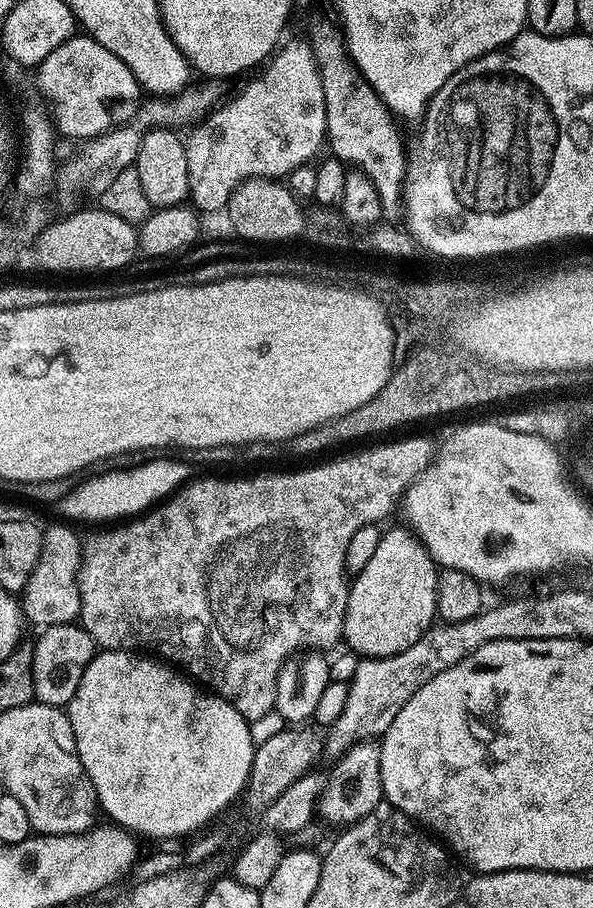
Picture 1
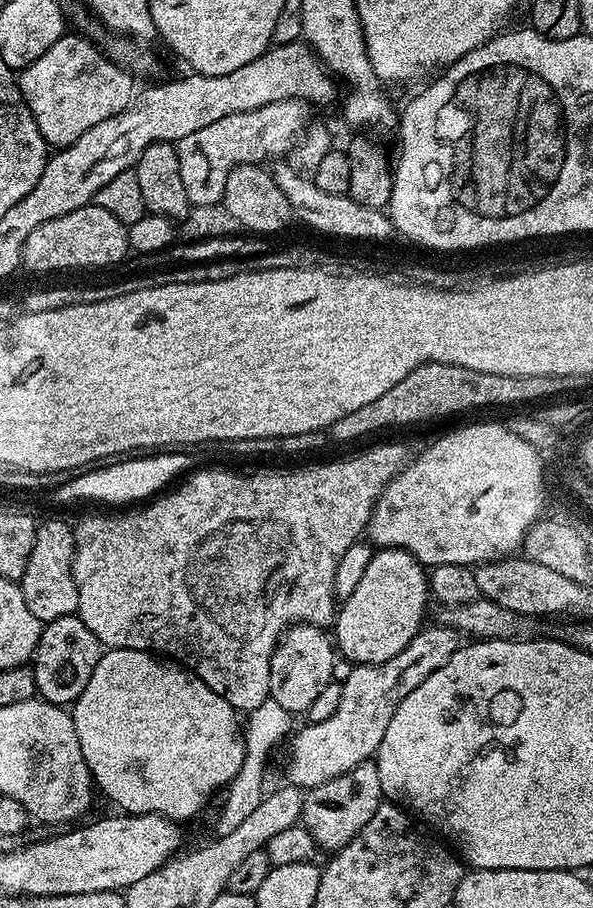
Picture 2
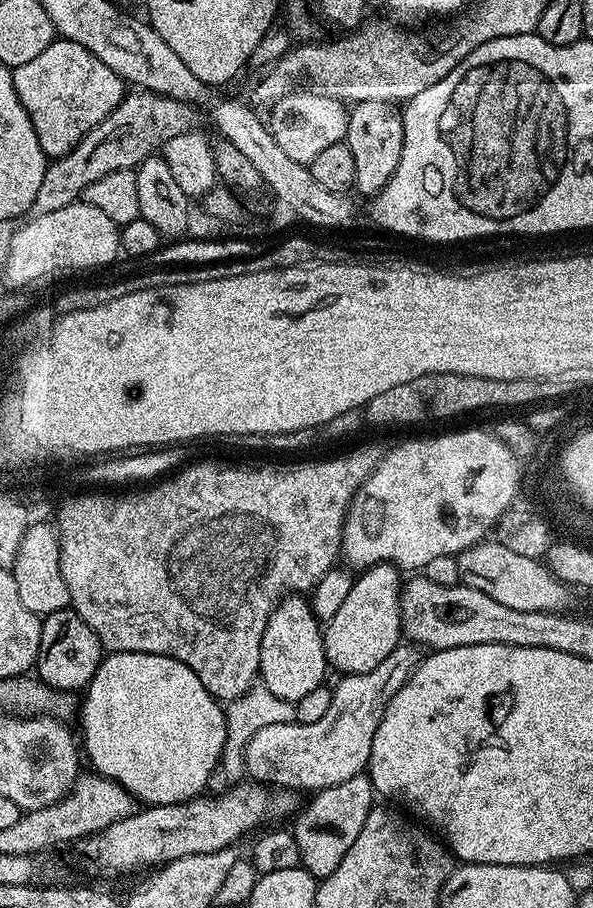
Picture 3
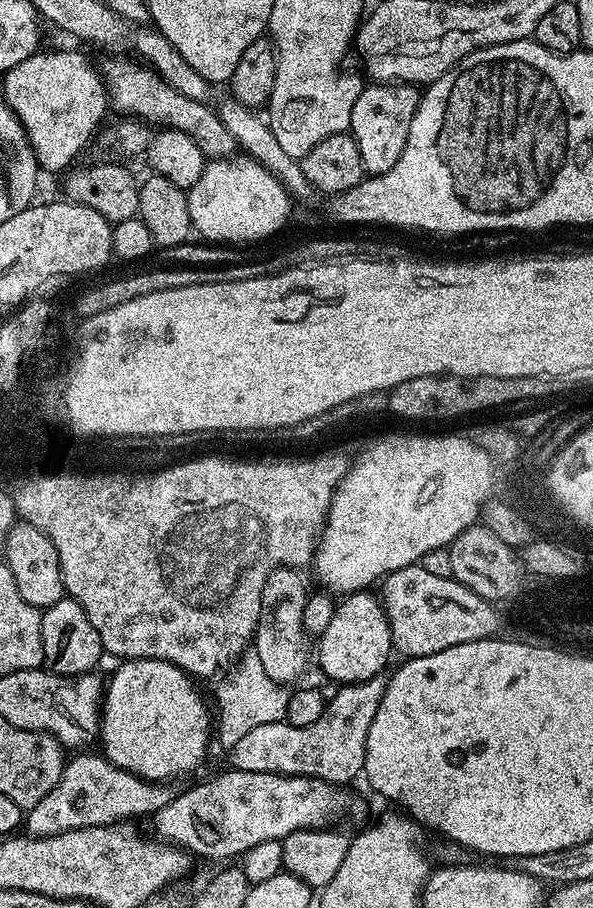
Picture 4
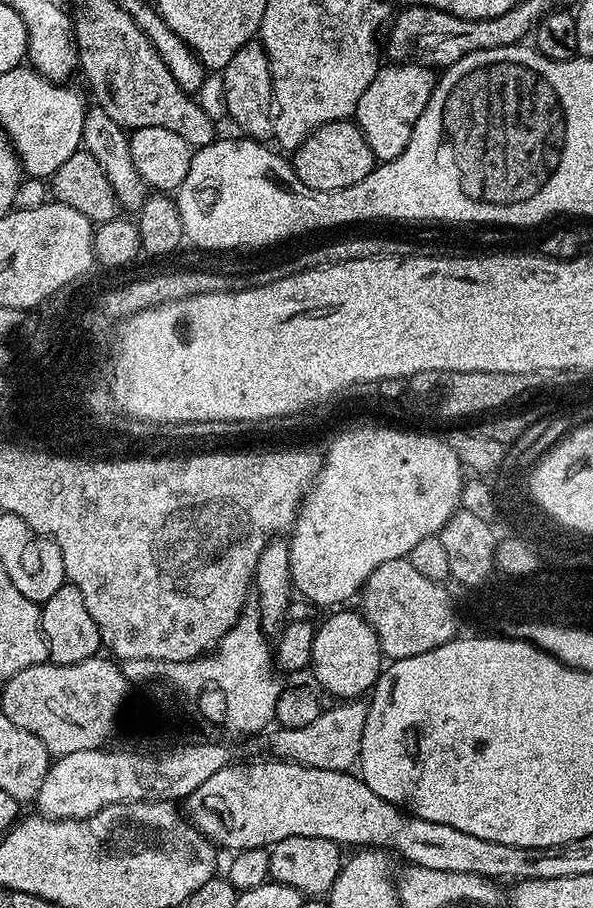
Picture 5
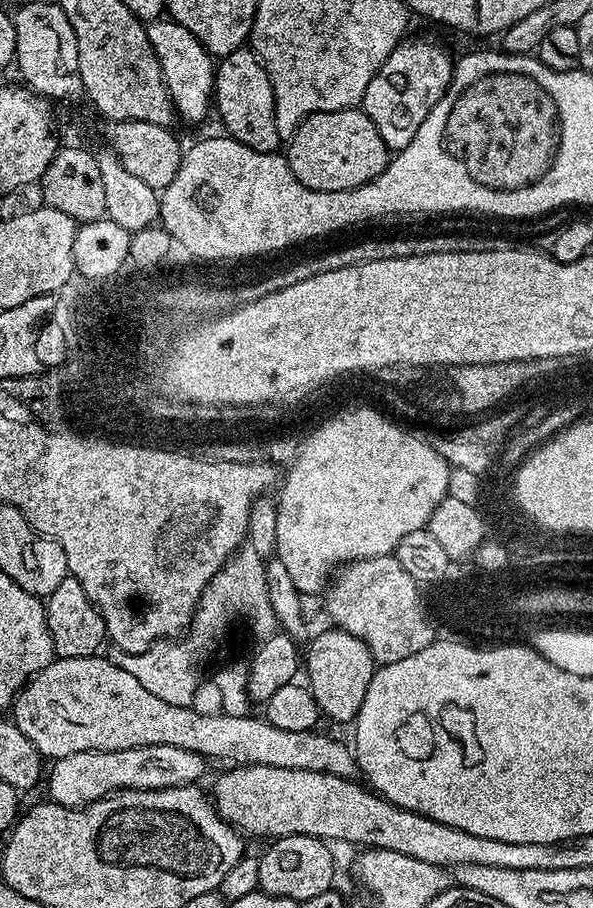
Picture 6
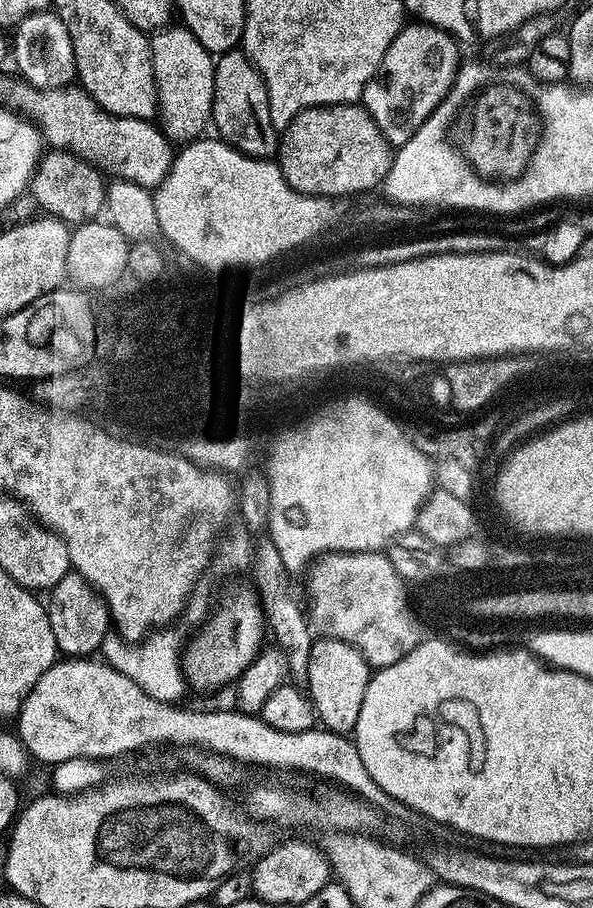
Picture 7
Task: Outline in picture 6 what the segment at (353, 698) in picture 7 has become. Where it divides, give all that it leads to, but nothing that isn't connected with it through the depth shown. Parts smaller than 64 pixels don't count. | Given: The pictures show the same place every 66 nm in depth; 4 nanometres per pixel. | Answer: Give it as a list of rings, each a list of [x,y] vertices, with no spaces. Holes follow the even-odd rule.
[[[335,626],[327,630],[329,632],[320,632],[307,641],[309,644],[308,652],[306,648],[306,686],[314,694],[321,713],[327,719],[329,716],[336,724],[351,725],[366,698],[366,690],[372,681],[374,661],[368,647],[358,638],[354,638],[354,634]]]

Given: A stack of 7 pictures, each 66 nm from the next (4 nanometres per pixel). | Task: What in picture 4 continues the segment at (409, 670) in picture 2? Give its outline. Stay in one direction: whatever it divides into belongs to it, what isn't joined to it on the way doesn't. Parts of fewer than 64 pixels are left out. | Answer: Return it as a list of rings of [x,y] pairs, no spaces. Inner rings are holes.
[[[383,675],[370,678],[366,682],[345,684],[337,687],[336,697],[327,701],[322,718],[311,726],[290,726],[286,722],[266,724],[255,727],[246,738],[241,738],[227,753],[229,765],[238,770],[250,770],[262,774],[282,774],[283,776],[305,776],[318,778],[331,784],[351,785],[351,780],[364,771],[366,758],[366,734],[370,734],[370,722],[374,722],[374,714],[378,714],[378,706],[382,702],[382,694],[388,685]]]

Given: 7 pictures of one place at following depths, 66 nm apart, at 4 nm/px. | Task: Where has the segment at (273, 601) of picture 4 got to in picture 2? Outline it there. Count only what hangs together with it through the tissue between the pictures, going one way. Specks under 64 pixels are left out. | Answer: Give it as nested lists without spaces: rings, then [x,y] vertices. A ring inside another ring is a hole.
[[[292,625],[283,633],[271,656],[269,697],[291,714],[307,713],[323,687],[333,681],[336,651],[331,637],[323,632],[319,625]]]

